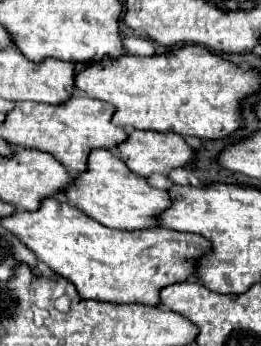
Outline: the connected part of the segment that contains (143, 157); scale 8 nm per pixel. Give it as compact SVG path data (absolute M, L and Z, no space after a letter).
M135 130L133 134L129 134L127 142L123 142L121 146L117 146L117 154L121 156L121 160L135 174L141 174L143 178L147 178L151 174L169 176L171 170L175 170L175 168L187 168L195 160L195 150L185 142L183 136L177 136L173 132L161 132L159 134L159 132Z

